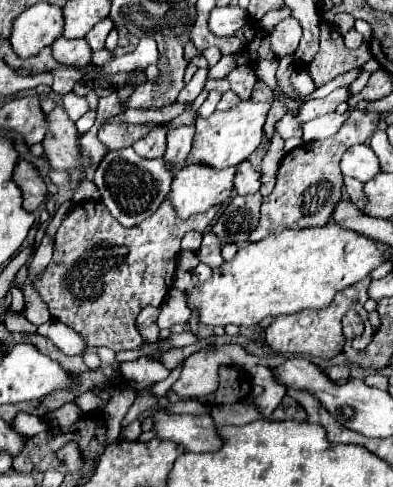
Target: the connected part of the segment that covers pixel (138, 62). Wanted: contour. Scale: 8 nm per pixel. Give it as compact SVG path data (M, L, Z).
M142 38L140 44L136 46L134 52L126 54L126 56L118 56L114 58L112 62L100 66L98 72L102 74L114 74L114 72L120 72L120 70L144 70L148 68L150 64L158 64L160 60L160 52L158 52L157 43L152 40L152 38Z

